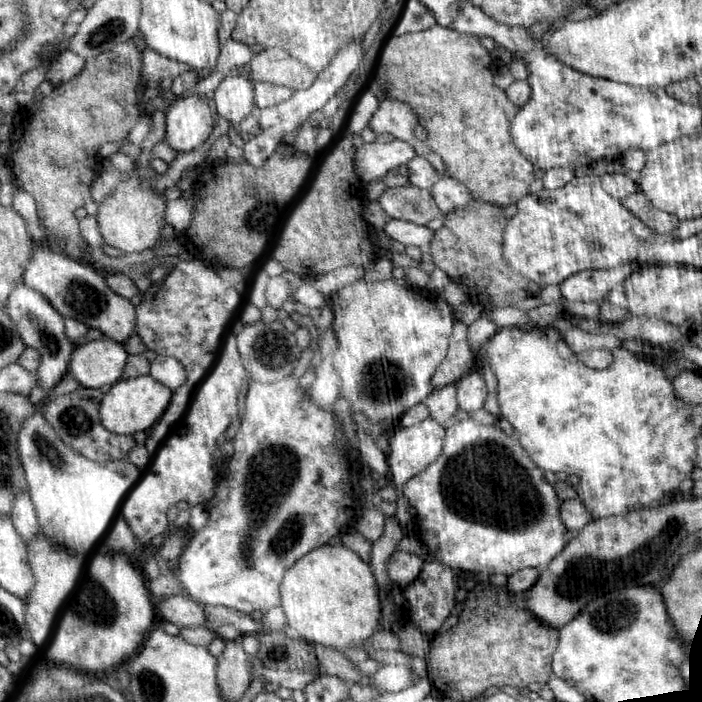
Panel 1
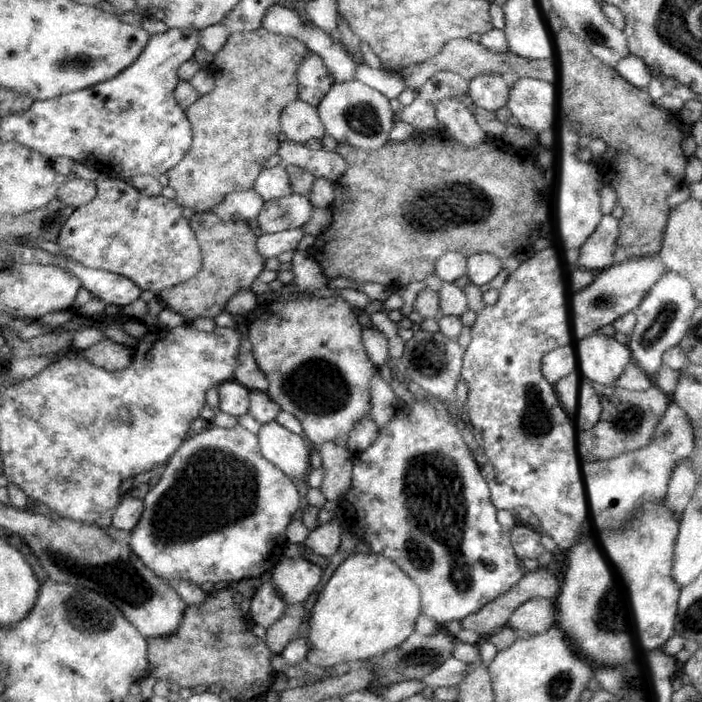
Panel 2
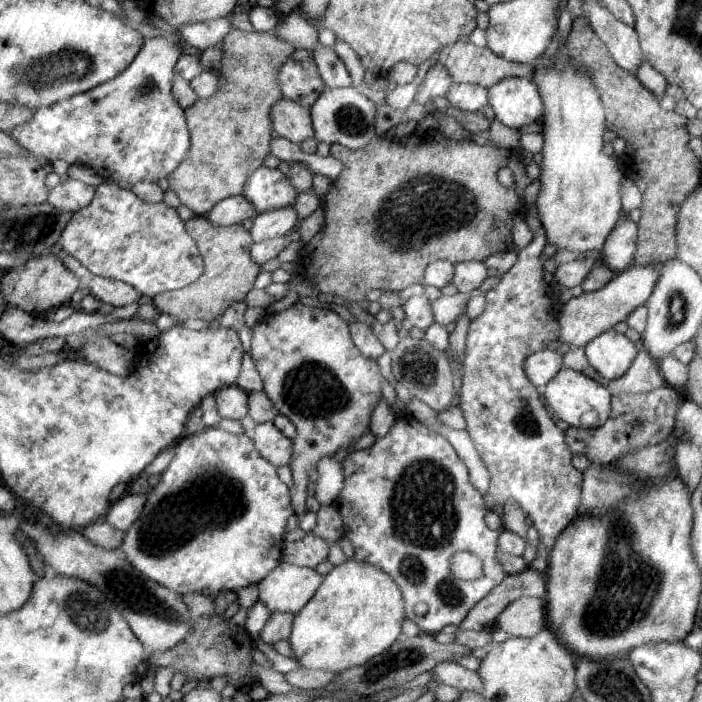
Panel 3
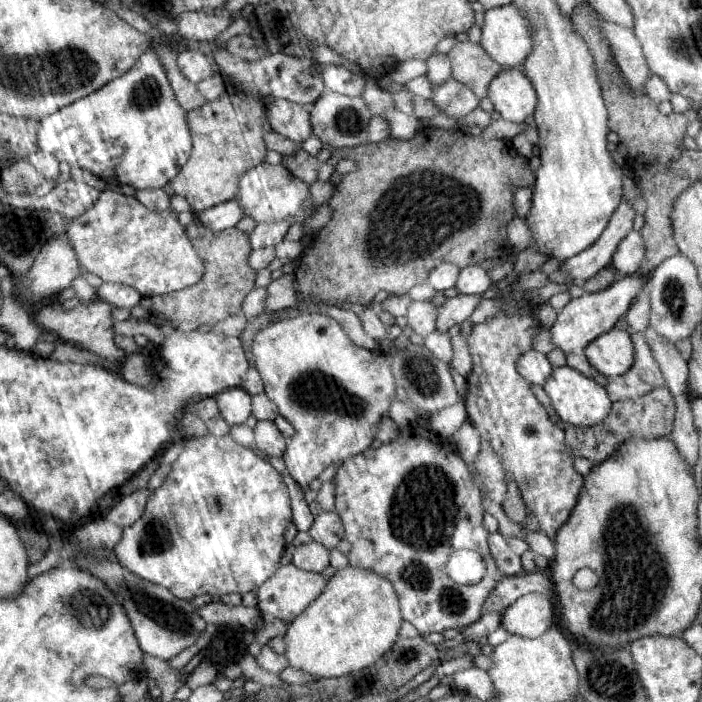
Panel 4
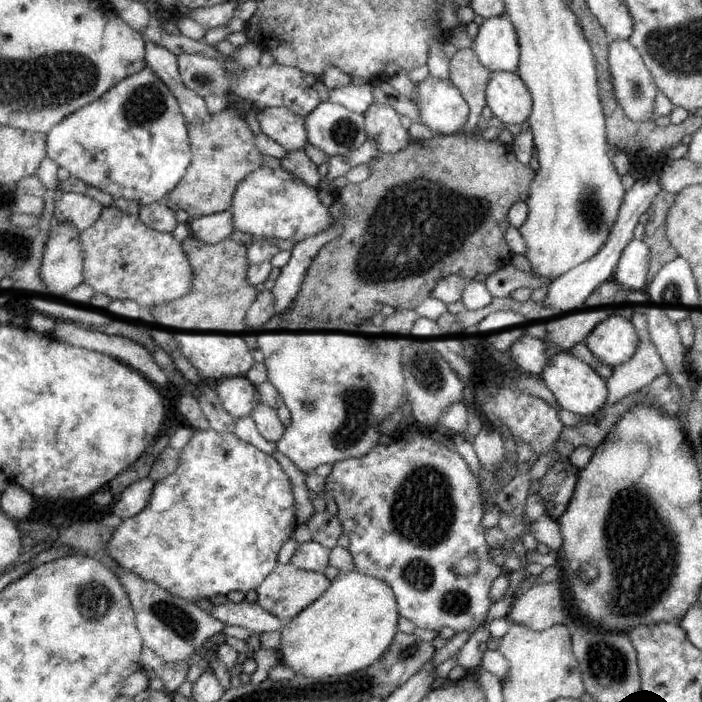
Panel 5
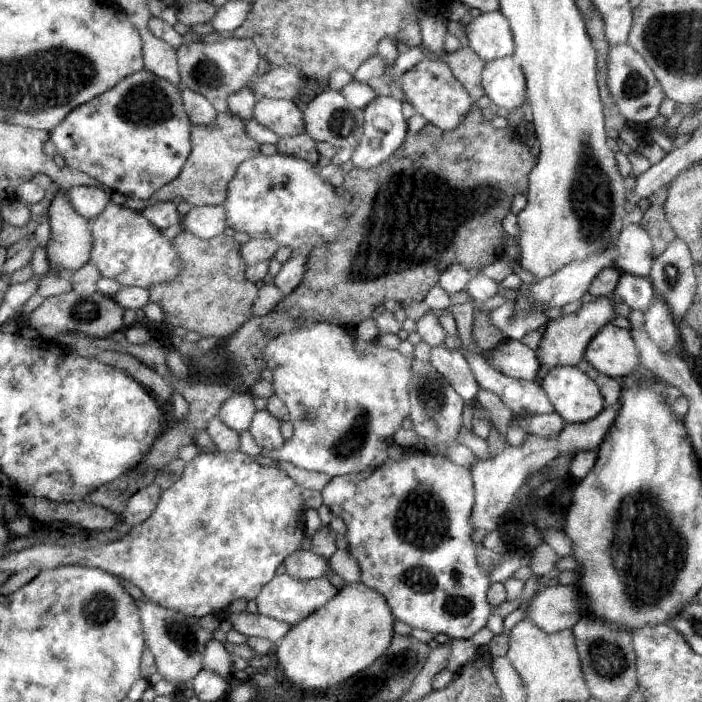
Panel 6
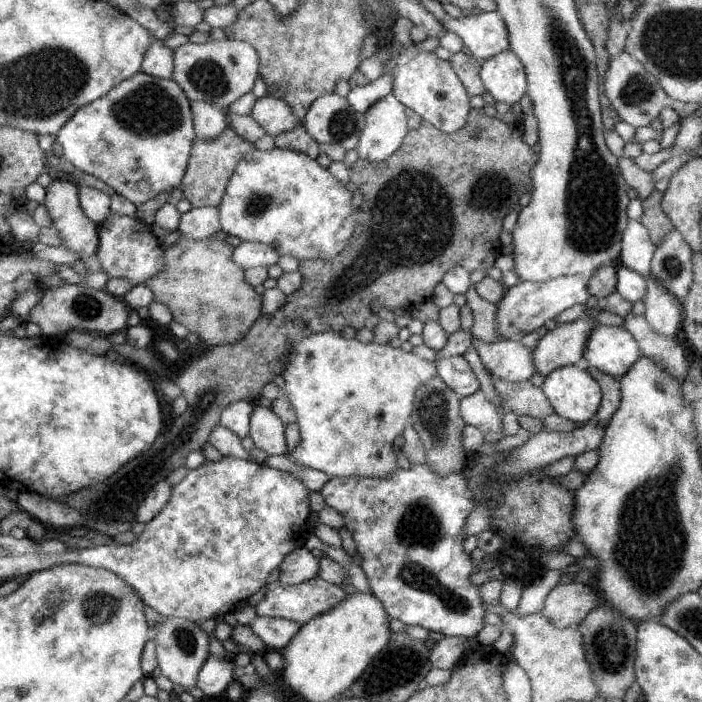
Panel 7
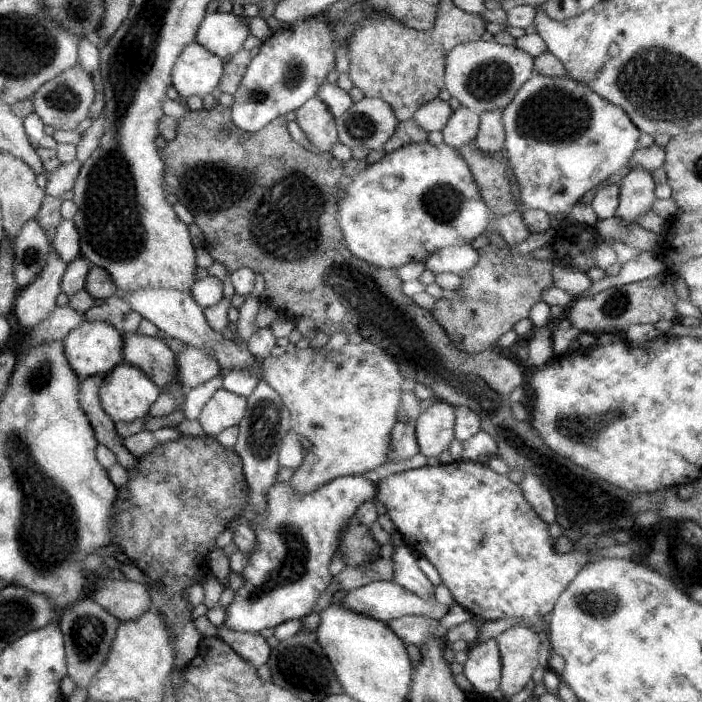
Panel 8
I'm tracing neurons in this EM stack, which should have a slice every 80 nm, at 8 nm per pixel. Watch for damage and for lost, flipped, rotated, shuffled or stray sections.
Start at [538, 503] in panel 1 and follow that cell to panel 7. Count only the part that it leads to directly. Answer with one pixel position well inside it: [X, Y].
[228, 524]

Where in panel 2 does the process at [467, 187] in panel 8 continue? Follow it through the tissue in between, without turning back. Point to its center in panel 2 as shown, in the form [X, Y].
[275, 184]

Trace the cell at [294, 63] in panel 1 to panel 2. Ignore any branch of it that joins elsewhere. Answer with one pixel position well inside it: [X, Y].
[464, 57]

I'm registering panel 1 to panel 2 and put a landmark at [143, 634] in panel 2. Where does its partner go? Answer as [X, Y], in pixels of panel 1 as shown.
[557, 632]

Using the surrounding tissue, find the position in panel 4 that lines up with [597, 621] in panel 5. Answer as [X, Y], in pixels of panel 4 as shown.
[597, 627]

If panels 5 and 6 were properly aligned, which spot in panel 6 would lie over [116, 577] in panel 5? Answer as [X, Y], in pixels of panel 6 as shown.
[116, 585]

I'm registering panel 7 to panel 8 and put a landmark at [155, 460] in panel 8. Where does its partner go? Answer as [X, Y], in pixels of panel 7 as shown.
[546, 460]

